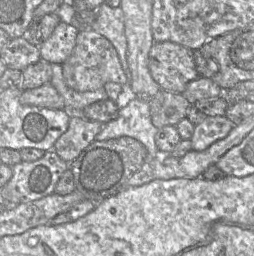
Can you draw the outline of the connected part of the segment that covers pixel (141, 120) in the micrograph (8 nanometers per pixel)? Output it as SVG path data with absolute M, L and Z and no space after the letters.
M135 97L119 109L116 119L104 124L103 129L95 136L95 141L130 136L146 147L148 159L154 159L163 156L155 142L157 131L158 128L151 120L149 100Z

